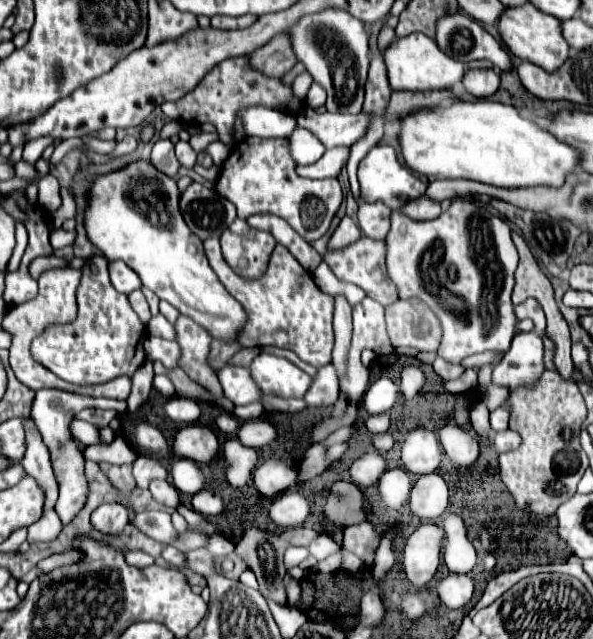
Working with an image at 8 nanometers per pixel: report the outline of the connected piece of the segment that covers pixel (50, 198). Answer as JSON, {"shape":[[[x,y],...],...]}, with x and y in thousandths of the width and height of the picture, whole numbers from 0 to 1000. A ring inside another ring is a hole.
{"shape":[[[81,271],[67,283],[61,283],[61,290],[64,290],[64,321],[78,333],[94,330],[101,324],[101,290],[94,277]]]}

